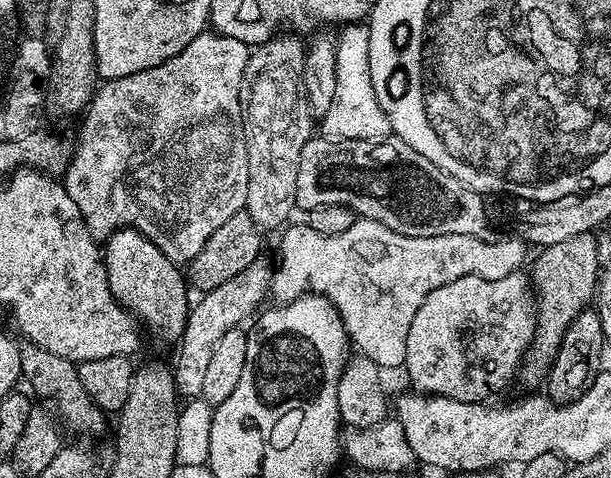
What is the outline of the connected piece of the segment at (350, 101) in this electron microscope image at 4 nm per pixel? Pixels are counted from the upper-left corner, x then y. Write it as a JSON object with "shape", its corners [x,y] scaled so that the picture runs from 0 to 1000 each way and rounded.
{"shape":[[[573,48],[550,71],[548,107],[548,215],[529,249],[530,285],[553,295],[601,291],[619,295],[638,285],[637,251],[614,207],[614,182],[607,182],[604,138],[604,56],[597,48]]]}

